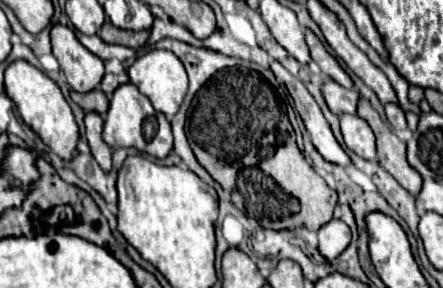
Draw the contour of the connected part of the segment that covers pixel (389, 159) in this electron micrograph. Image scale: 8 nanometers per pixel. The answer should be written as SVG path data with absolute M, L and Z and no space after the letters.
M359 98L357 104L357 116L361 116L375 132L377 138L377 162L413 196L421 188L421 176L415 172L407 160L405 160L405 142L397 138L397 134L385 124L379 114L371 108L371 104L365 98Z

